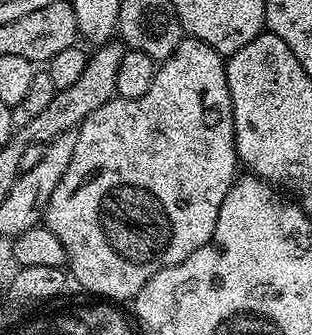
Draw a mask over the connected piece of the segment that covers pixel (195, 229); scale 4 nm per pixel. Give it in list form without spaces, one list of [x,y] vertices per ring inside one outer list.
[[[192,35],[184,36],[173,55],[166,57],[155,70],[153,87],[145,91],[137,99],[125,99],[121,96],[112,97],[109,103],[97,107],[93,115],[86,117],[77,130],[73,159],[69,163],[69,171],[61,175],[61,183],[53,187],[53,195],[49,199],[45,210],[45,228],[53,231],[57,239],[61,239],[61,247],[65,247],[65,255],[69,262],[69,273],[72,278],[79,280],[83,289],[96,293],[96,298],[106,299],[111,303],[130,302],[149,283],[157,271],[170,265],[176,265],[185,260],[193,251],[211,240],[213,231],[217,227],[217,215],[221,211],[221,203],[235,182],[237,176],[237,158],[235,156],[235,124],[231,110],[231,96],[227,82],[227,66],[225,57],[205,42],[199,41]]]

